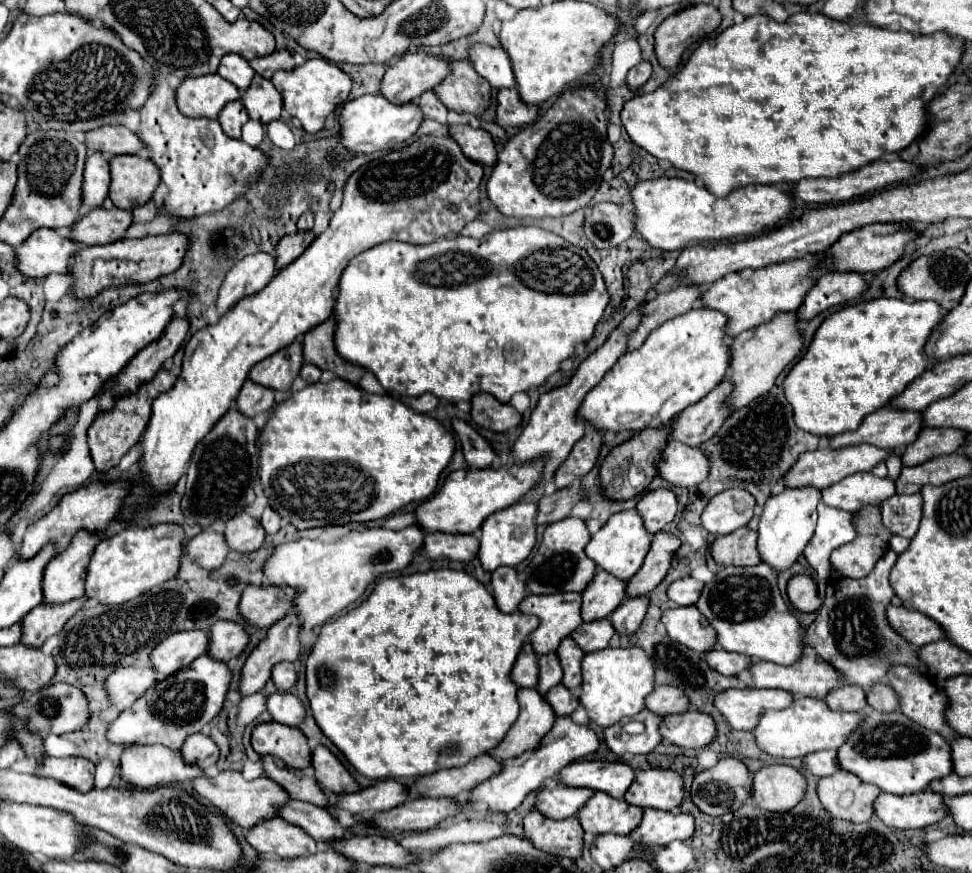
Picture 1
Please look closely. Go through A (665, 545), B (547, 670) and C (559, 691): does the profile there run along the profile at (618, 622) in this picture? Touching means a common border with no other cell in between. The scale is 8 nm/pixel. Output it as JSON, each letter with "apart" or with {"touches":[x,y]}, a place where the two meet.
{"A":{"touches":[636,597]},"B":"apart","C":"apart"}

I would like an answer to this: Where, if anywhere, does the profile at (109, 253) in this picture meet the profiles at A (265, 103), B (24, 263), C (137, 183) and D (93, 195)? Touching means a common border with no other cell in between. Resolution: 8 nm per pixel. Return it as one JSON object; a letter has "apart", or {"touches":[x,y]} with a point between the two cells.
{"A":"apart","B":{"touches":[74,258]},"C":"apart","D":"apart"}

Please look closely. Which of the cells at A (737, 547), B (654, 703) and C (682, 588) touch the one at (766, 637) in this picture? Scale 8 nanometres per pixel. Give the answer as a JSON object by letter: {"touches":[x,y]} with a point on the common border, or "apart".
{"A":{"touches":[740,566]},"B":"apart","C":{"touches":[699,594]}}

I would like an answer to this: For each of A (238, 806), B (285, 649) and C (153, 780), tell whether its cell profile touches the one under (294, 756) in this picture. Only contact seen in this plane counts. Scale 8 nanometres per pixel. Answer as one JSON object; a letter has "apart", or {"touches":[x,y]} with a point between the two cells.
{"A":"apart","B":"apart","C":"apart"}

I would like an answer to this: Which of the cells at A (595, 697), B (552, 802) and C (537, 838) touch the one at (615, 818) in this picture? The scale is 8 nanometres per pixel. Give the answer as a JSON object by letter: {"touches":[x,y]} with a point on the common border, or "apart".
{"A":"apart","B":{"touches":[585,802]},"C":{"touches":[580,823]}}

